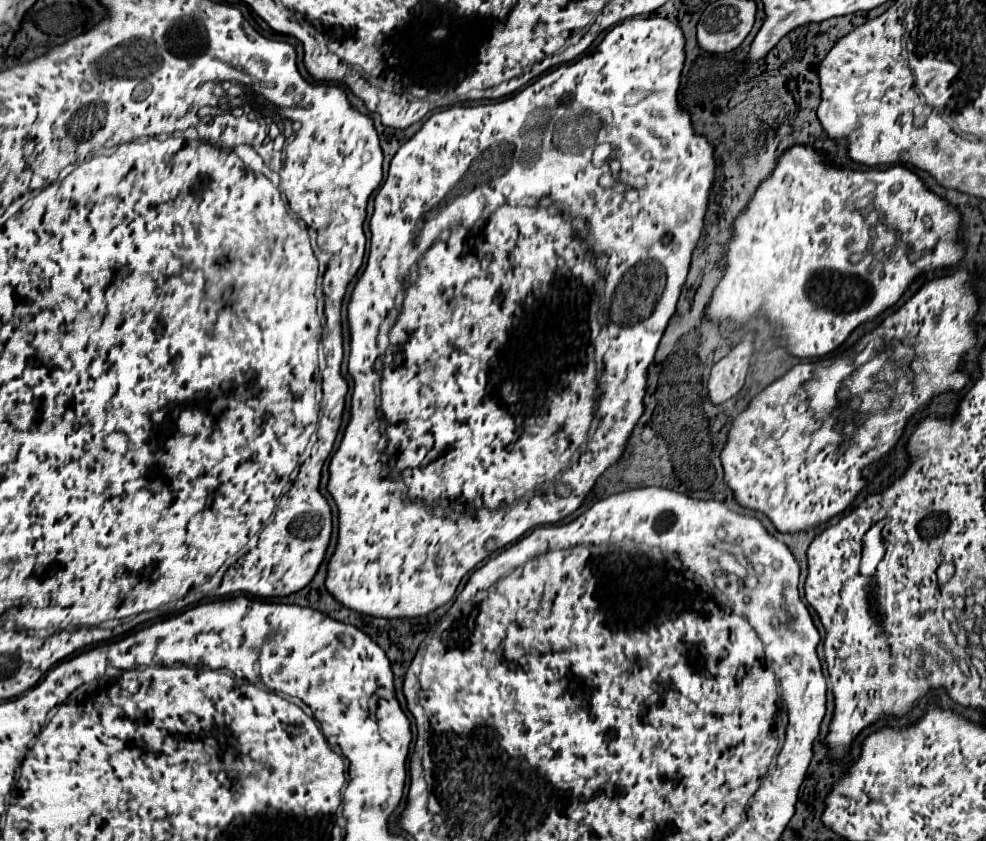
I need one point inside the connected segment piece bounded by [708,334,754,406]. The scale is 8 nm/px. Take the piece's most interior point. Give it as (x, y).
(727, 377)

